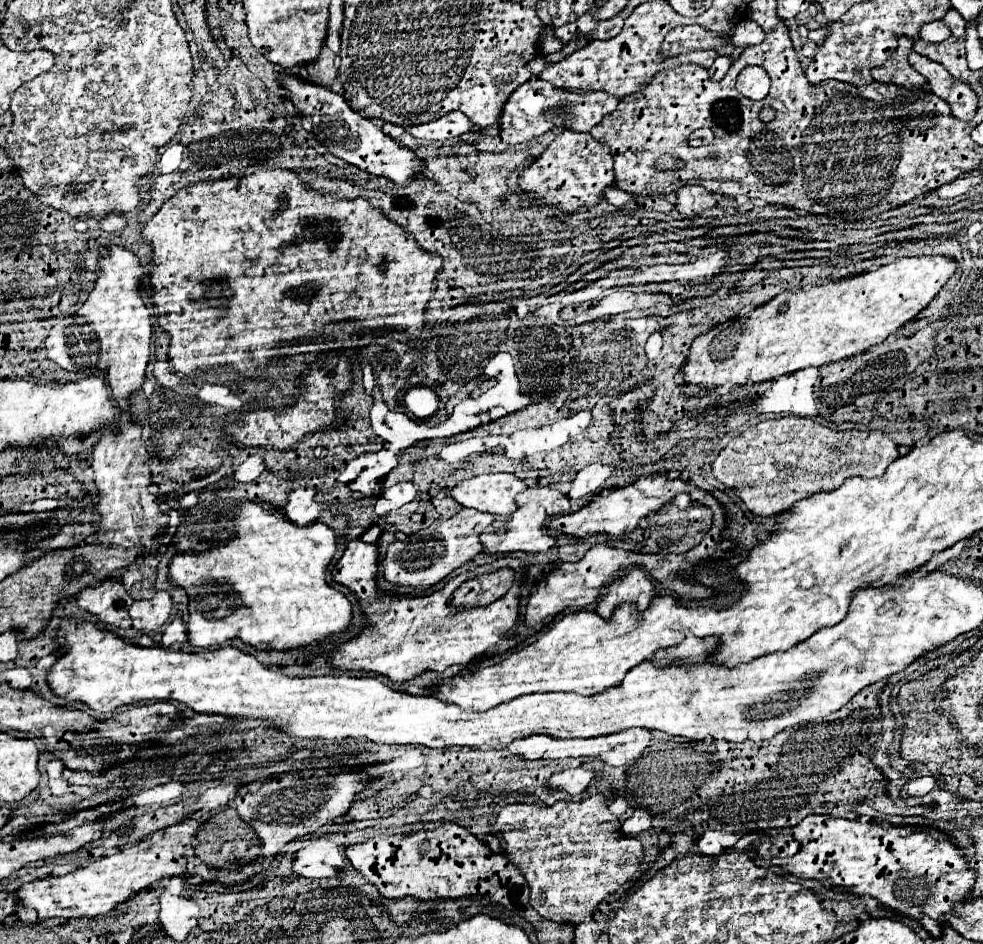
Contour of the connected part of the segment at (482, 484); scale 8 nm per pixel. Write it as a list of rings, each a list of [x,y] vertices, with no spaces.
[[[496,472],[464,480],[456,484],[450,494],[458,504],[466,508],[476,508],[498,516],[510,516],[518,508],[516,494],[524,488],[526,484],[516,478],[516,474]]]

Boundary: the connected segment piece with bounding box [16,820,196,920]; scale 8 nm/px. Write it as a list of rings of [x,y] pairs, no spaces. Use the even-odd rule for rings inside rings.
[[[186,820],[168,828],[162,828],[150,834],[146,840],[138,842],[132,848],[118,850],[112,856],[102,856],[94,864],[86,868],[78,868],[60,878],[40,878],[28,884],[22,884],[16,890],[18,902],[24,908],[32,908],[38,912],[40,920],[50,918],[80,918],[80,916],[102,916],[114,910],[124,900],[132,898],[136,892],[148,888],[166,876],[186,876],[188,874],[188,848],[186,846],[186,828],[194,828],[194,820]]]

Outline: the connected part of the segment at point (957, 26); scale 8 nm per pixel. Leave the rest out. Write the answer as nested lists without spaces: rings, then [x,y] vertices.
[[[950,8],[942,20],[944,20],[944,24],[950,28],[950,32],[952,32],[954,36],[964,36],[966,20],[960,16],[960,12],[958,12],[956,8]]]

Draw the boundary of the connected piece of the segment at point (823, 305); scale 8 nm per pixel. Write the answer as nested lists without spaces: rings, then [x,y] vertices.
[[[912,256],[900,258],[892,264],[880,266],[874,272],[858,274],[844,280],[828,282],[826,286],[810,286],[800,290],[782,290],[778,296],[758,306],[742,318],[732,318],[724,324],[714,326],[710,332],[700,334],[692,346],[690,356],[682,372],[686,374],[686,384],[698,384],[704,390],[722,384],[746,384],[772,380],[782,374],[790,374],[808,366],[824,366],[836,360],[844,360],[856,352],[864,352],[890,334],[896,334],[906,322],[916,318],[930,300],[942,290],[942,286],[956,272],[956,262],[946,256]]]

